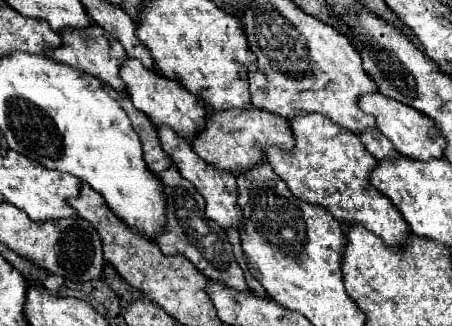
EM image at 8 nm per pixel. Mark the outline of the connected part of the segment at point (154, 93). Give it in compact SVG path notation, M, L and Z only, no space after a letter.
M127 57L121 67L119 67L119 75L129 91L129 97L133 101L133 105L143 111L155 125L167 125L171 127L175 133L193 139L197 131L203 129L205 125L205 107L199 103L199 99L195 95L191 95L181 83L163 77L159 71L155 69L147 69L143 67L137 59Z

